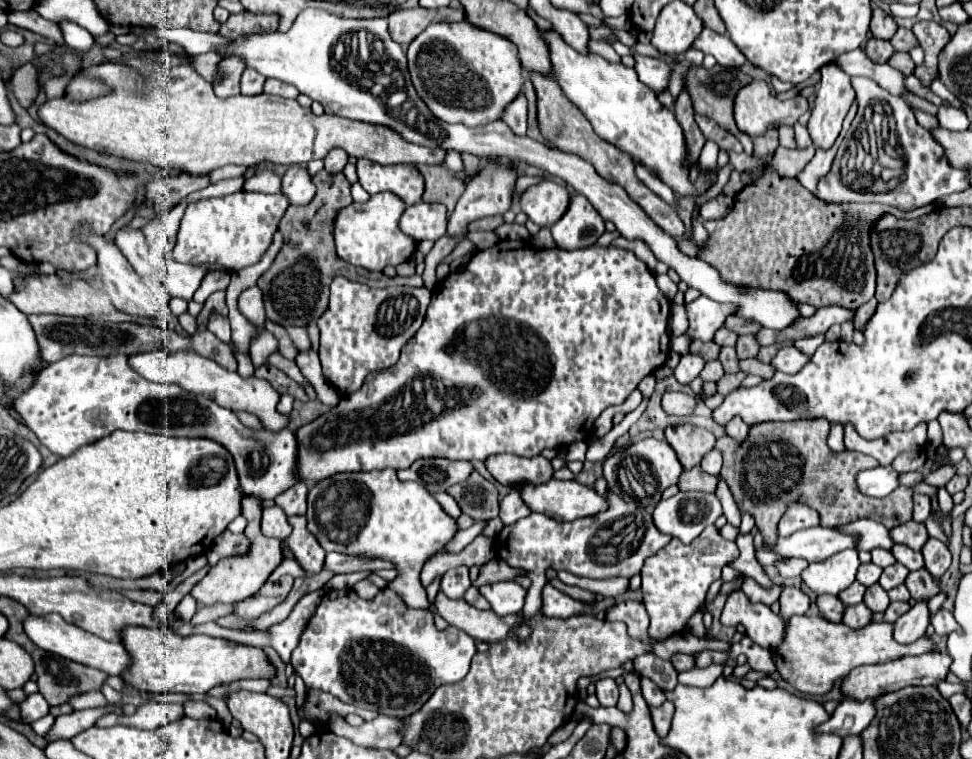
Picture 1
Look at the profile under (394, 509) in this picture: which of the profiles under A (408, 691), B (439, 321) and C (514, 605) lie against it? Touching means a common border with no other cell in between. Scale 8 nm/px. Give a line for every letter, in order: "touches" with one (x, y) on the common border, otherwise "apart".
A: touches (405, 602)
B: touches (355, 472)
C: apart

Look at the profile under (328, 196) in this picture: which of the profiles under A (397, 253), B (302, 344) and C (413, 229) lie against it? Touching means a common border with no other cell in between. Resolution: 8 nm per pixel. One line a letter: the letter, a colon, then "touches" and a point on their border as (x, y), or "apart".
A: touches (336, 249)
B: touches (298, 326)
C: apart

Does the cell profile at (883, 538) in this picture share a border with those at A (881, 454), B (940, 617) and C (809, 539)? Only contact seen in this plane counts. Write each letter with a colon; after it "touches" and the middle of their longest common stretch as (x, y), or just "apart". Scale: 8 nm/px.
A: apart
B: apart
C: touches (856, 534)

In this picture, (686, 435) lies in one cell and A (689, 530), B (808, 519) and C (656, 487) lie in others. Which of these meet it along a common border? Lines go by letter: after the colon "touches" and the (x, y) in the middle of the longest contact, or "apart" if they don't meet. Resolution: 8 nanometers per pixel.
A: apart
B: apart
C: touches (675, 453)

